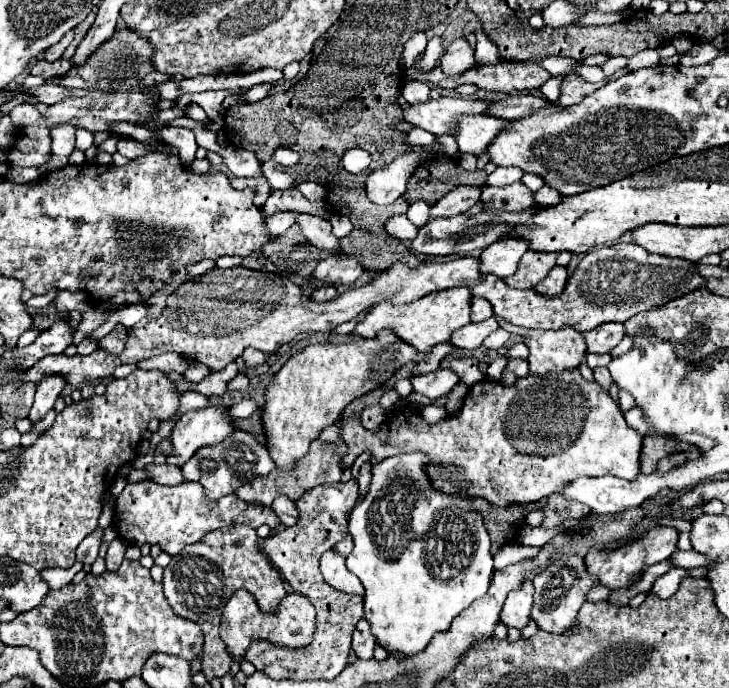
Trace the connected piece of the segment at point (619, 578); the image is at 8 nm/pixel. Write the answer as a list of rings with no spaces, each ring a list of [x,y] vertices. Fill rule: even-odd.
[[[655,526],[655,528],[647,530],[647,534],[643,538],[639,538],[637,542],[621,546],[617,550],[611,550],[611,552],[589,550],[587,556],[585,556],[587,572],[591,576],[595,576],[599,580],[599,584],[605,586],[605,588],[609,588],[609,590],[627,590],[637,580],[641,580],[643,572],[649,566],[653,566],[653,564],[657,564],[661,560],[667,560],[675,552],[677,538],[679,538],[679,532],[675,532],[673,528],[669,528],[669,526]]]

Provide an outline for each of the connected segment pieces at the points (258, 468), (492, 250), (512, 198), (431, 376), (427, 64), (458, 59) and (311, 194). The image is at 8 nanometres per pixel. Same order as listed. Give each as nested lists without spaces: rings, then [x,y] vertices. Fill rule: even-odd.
[[[235,430],[229,438],[225,438],[221,444],[205,446],[203,450],[197,450],[187,464],[183,464],[183,476],[185,480],[203,484],[207,496],[211,500],[219,500],[221,496],[227,496],[235,492],[239,486],[251,482],[257,474],[269,474],[275,468],[275,462],[271,462],[271,454],[265,444],[257,442],[257,438],[249,432]]]
[[[503,238],[487,246],[481,254],[481,272],[495,274],[499,278],[513,276],[521,256],[529,250],[529,242],[523,238]]]
[[[515,182],[503,188],[487,186],[481,194],[481,200],[487,204],[487,210],[525,210],[533,202],[533,192],[523,184]]]
[[[439,368],[437,372],[411,376],[411,384],[413,384],[415,392],[419,392],[419,394],[431,398],[431,400],[451,392],[457,382],[459,382],[457,374],[451,372],[451,370],[443,370],[443,368]]]
[[[433,36],[431,40],[429,40],[429,46],[427,46],[427,50],[425,50],[425,60],[421,62],[421,70],[429,70],[435,62],[437,62],[437,58],[443,54],[443,38],[441,36]]]
[[[457,38],[453,40],[445,54],[441,56],[441,68],[447,76],[457,76],[463,74],[465,70],[469,70],[471,66],[475,66],[475,50],[471,48],[467,38]]]
[[[304,182],[299,184],[297,188],[310,202],[317,202],[325,199],[326,190],[315,182]]]

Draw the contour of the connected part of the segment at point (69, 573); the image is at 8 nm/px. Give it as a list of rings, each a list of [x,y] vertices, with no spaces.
[[[75,562],[71,568],[63,570],[63,568],[51,568],[51,570],[41,570],[39,574],[43,576],[43,582],[47,582],[47,586],[51,590],[59,590],[65,584],[69,584],[73,580],[73,576],[81,570],[81,562]]]

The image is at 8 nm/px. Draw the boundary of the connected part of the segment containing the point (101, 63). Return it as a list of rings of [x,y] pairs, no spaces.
[[[123,28],[121,32],[115,32],[113,38],[109,42],[105,42],[83,66],[71,66],[69,74],[59,82],[61,86],[71,86],[75,82],[75,78],[87,78],[87,88],[89,90],[115,90],[119,94],[111,94],[111,96],[97,96],[95,94],[87,94],[85,98],[67,98],[63,102],[57,102],[53,106],[49,106],[47,114],[59,114],[57,108],[87,108],[87,110],[101,110],[101,130],[107,130],[109,122],[147,122],[147,114],[153,112],[153,102],[157,100],[153,92],[149,92],[155,84],[169,80],[167,74],[161,74],[153,68],[151,64],[151,56],[153,50],[149,46],[147,40],[139,38],[137,34],[133,34],[131,30]]]

